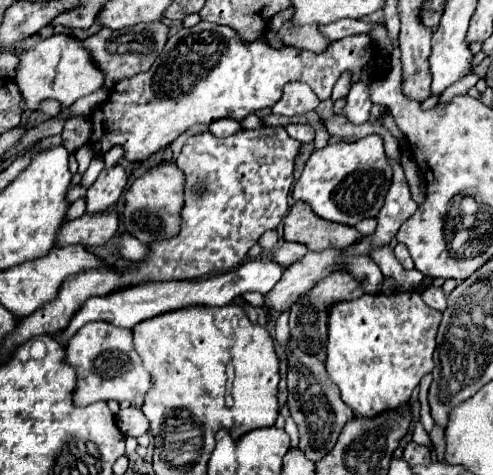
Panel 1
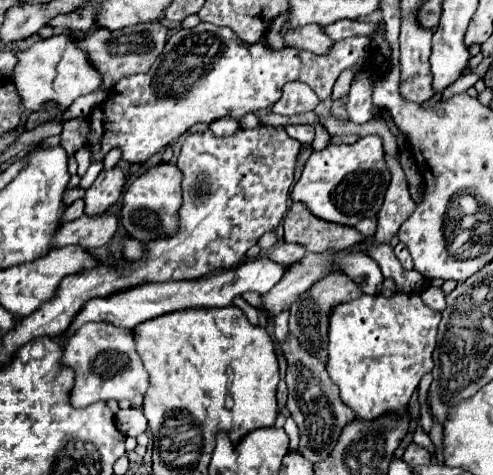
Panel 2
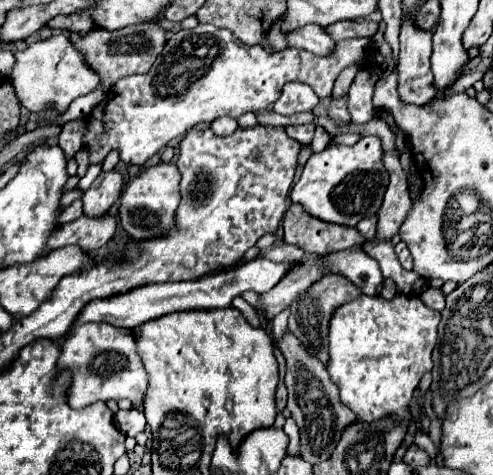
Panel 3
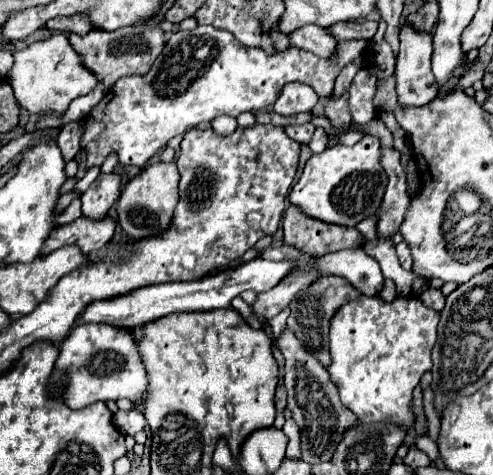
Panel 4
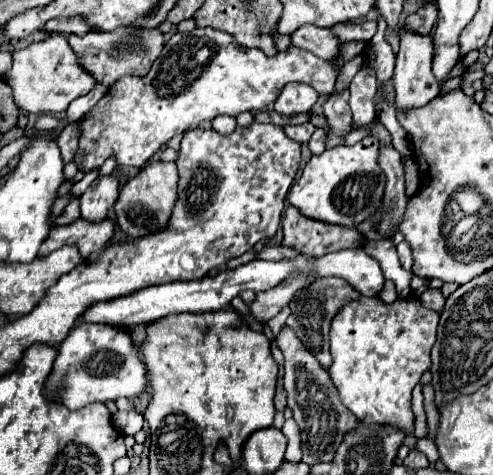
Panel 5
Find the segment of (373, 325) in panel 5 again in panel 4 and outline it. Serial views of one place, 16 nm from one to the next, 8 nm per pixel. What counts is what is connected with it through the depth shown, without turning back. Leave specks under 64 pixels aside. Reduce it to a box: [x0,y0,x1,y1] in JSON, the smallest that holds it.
[328,296,440,432]

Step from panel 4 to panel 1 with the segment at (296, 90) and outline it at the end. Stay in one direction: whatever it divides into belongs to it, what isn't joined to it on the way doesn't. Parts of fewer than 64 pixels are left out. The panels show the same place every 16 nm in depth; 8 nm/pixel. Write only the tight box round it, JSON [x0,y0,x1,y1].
[272,82,320,116]

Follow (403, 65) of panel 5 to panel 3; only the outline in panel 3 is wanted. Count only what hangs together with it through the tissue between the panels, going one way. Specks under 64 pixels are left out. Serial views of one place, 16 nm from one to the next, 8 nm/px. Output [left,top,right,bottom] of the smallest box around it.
[398,18,436,104]

